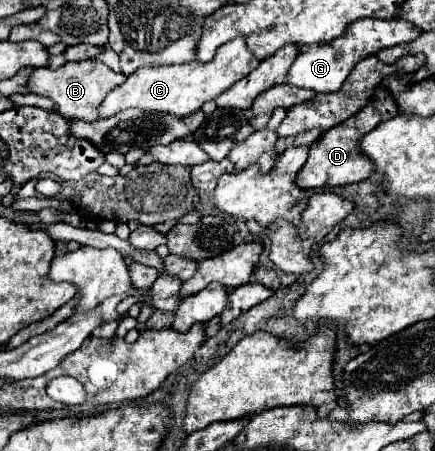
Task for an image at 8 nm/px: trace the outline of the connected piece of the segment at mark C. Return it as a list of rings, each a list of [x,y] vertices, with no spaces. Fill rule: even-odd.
[[[236,37],[236,39],[228,41],[228,43],[224,43],[216,51],[214,59],[208,61],[208,63],[190,61],[190,63],[182,63],[182,65],[144,65],[144,67],[138,67],[132,75],[128,75],[128,79],[120,87],[114,87],[106,95],[106,99],[100,105],[100,117],[112,117],[118,111],[124,111],[124,109],[130,109],[130,107],[138,107],[138,109],[144,109],[144,111],[176,113],[178,117],[184,117],[188,113],[198,111],[206,101],[216,99],[220,93],[224,93],[226,89],[230,89],[236,81],[240,81],[242,77],[246,77],[258,65],[260,65],[260,61],[256,61],[256,55],[252,51],[248,51],[248,45],[246,45],[246,39],[244,37]]]

